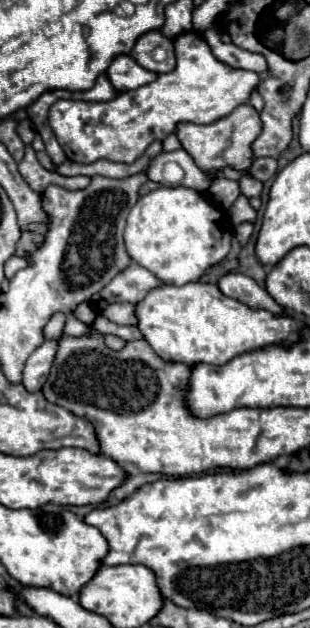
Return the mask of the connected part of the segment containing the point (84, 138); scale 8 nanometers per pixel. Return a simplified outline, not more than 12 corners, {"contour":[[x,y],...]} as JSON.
{"contour":[[197,32],[177,68],[109,102],[57,100],[67,158],[133,164],[177,122],[247,104],[259,74]]}

